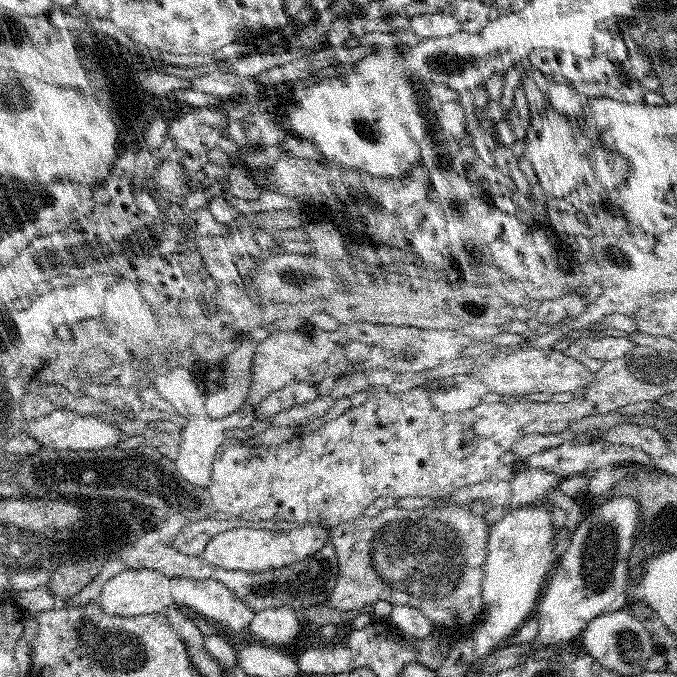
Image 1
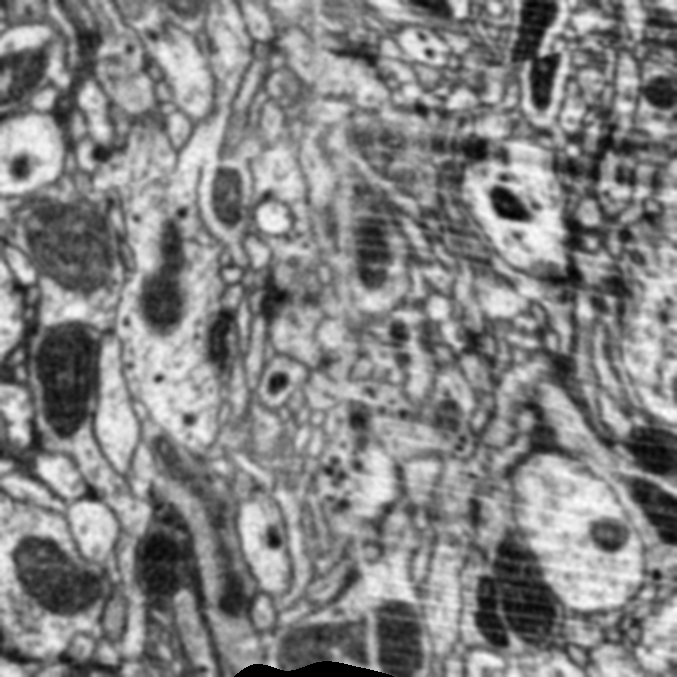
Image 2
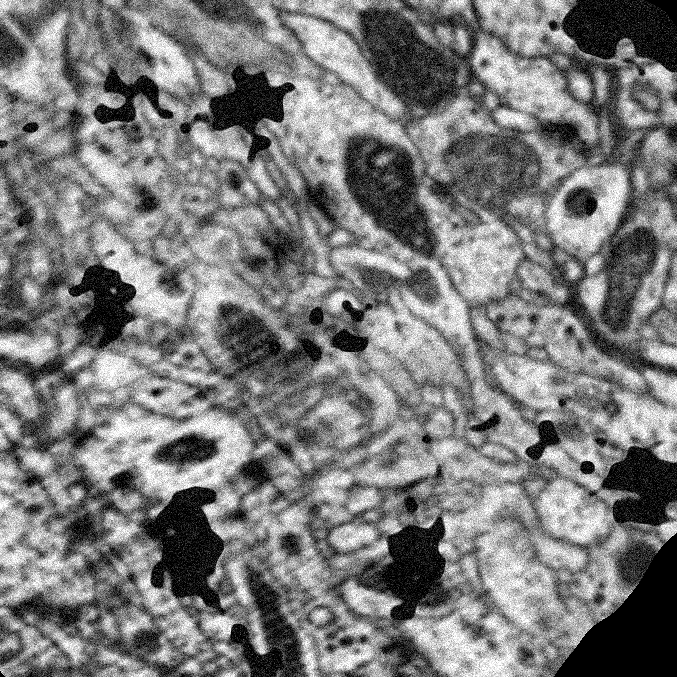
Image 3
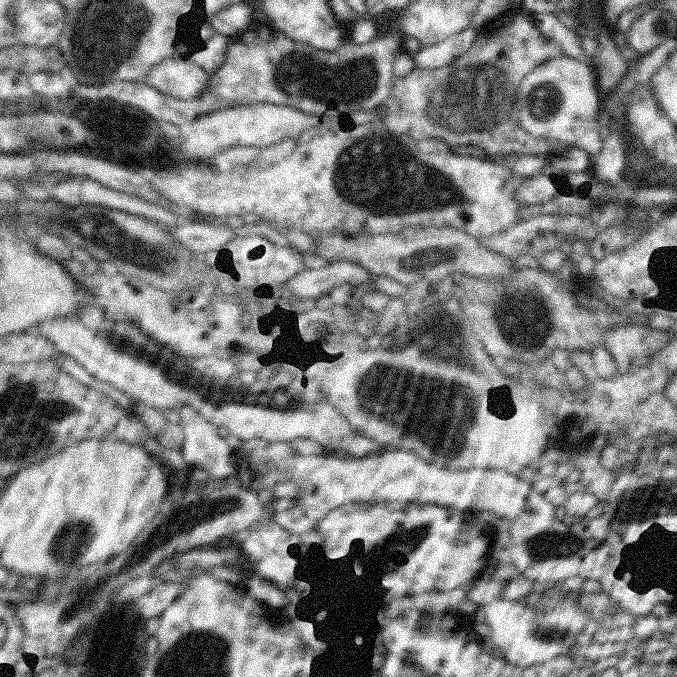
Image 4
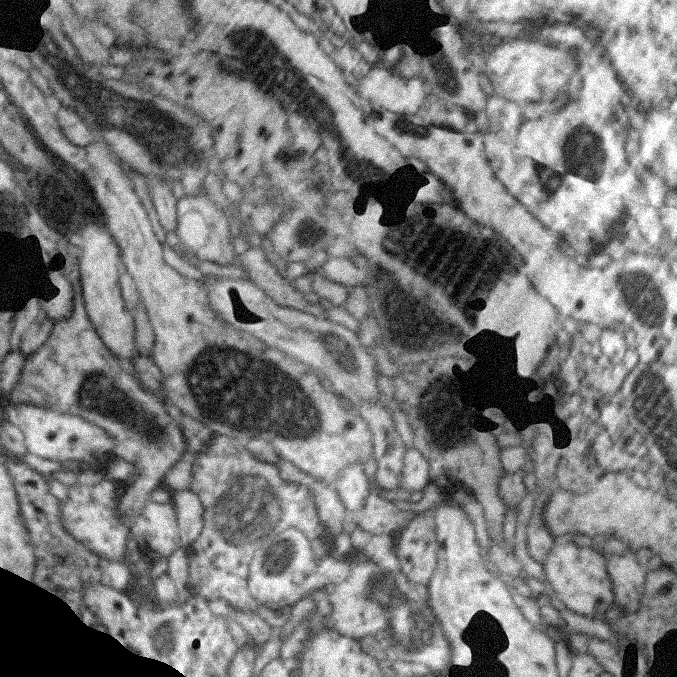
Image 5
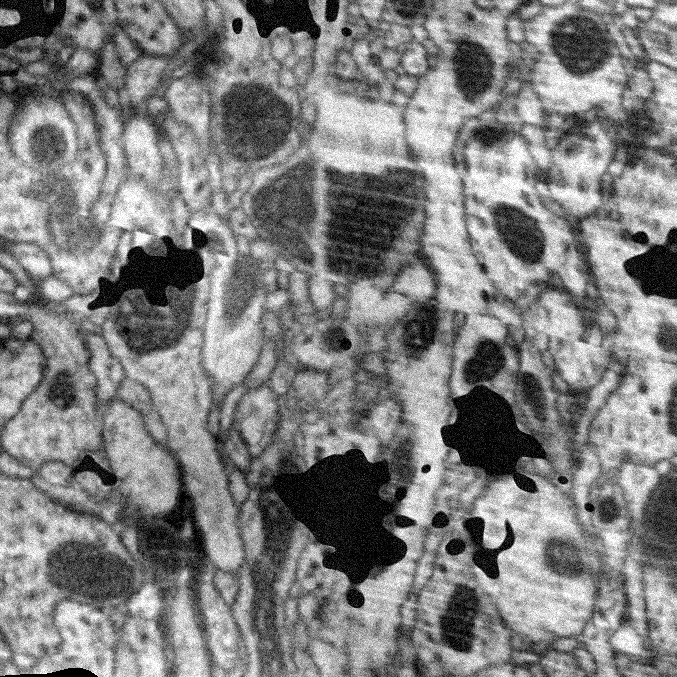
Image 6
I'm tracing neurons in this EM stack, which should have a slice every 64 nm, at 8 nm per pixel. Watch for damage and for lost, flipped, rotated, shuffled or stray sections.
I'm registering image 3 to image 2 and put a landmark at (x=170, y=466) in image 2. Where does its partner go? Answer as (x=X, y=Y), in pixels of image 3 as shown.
(x=265, y=49)

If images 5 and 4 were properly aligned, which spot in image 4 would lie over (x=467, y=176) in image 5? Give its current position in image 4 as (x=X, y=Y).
(x=359, y=477)

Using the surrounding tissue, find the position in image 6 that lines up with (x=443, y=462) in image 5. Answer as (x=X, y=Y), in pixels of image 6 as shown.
(x=221, y=88)

